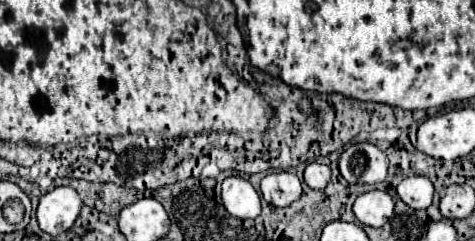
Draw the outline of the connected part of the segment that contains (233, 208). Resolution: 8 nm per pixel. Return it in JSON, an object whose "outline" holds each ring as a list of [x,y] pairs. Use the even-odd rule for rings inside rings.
{"outline":[[[240,175],[224,179],[222,201],[226,205],[226,211],[238,219],[254,219],[260,213],[260,195],[252,183]]]}

